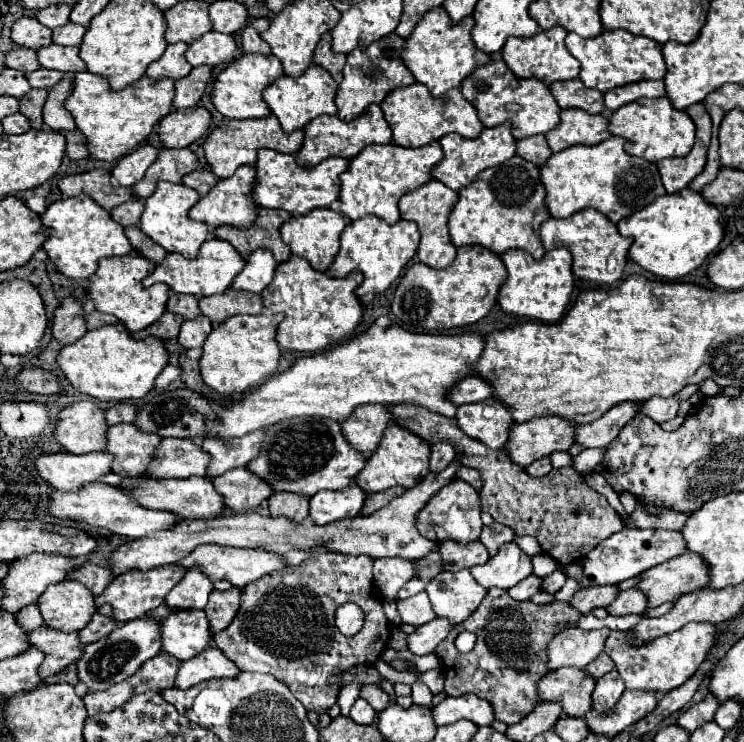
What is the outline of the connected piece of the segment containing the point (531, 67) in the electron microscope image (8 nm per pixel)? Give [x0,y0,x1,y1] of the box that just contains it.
[501,27,579,85]

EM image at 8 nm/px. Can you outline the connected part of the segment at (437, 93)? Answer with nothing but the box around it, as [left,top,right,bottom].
[403,7,491,97]

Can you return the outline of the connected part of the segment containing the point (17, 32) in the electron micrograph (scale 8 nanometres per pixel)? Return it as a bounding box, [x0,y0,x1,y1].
[11,17,51,49]

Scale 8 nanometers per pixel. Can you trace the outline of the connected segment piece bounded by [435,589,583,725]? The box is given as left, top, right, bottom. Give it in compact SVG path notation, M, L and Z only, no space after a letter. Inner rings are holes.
M489 589L485 601L481 601L475 613L461 625L455 625L449 637L435 649L435 653L443 661L445 693L453 697L461 693L475 693L477 697L483 697L493 705L495 717L499 721L507 725L519 723L535 709L537 703L541 703L537 685L549 671L549 641L559 633L559 627L575 627L581 617L583 613L577 613L577 609L573 609L573 605L565 601L551 601L537 607L531 601L521 603L511 599L505 589ZM523 605L527 605L527 611L521 609ZM461 631L473 631L477 635L477 643L471 653L459 653L455 647L455 637Z

